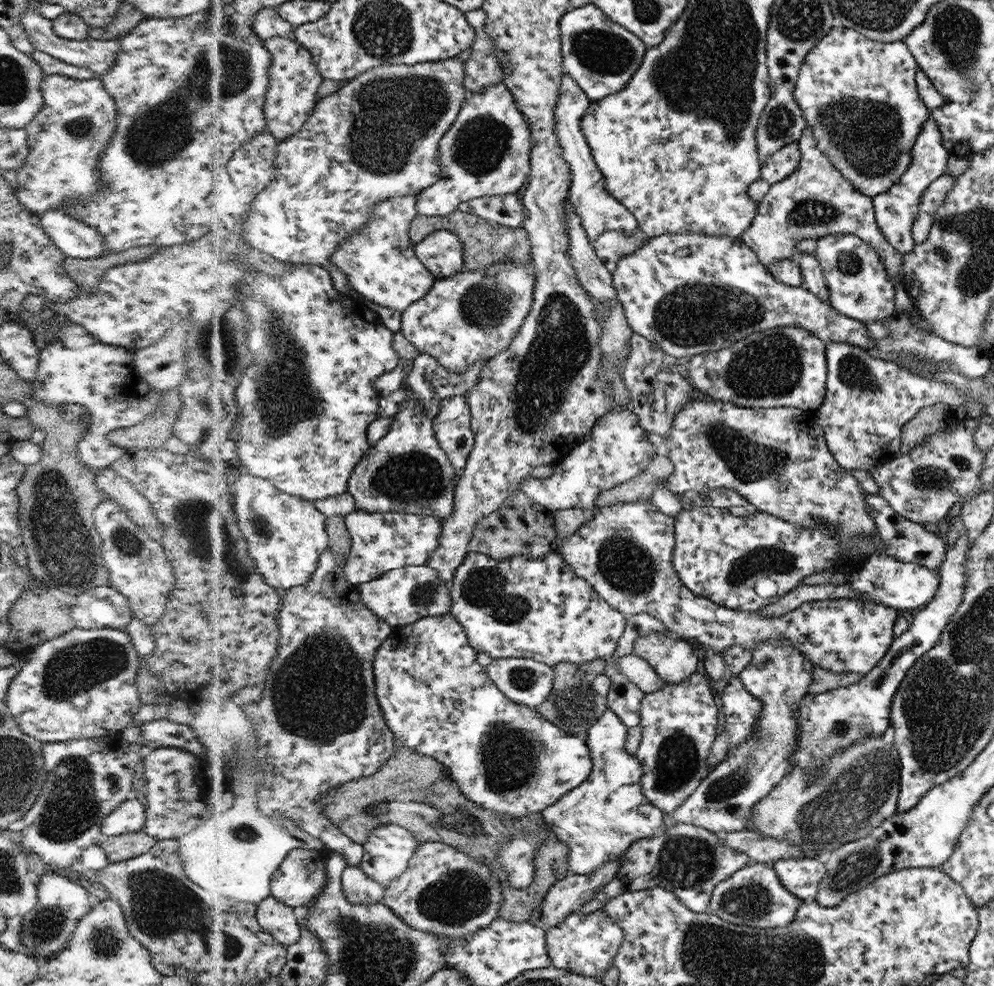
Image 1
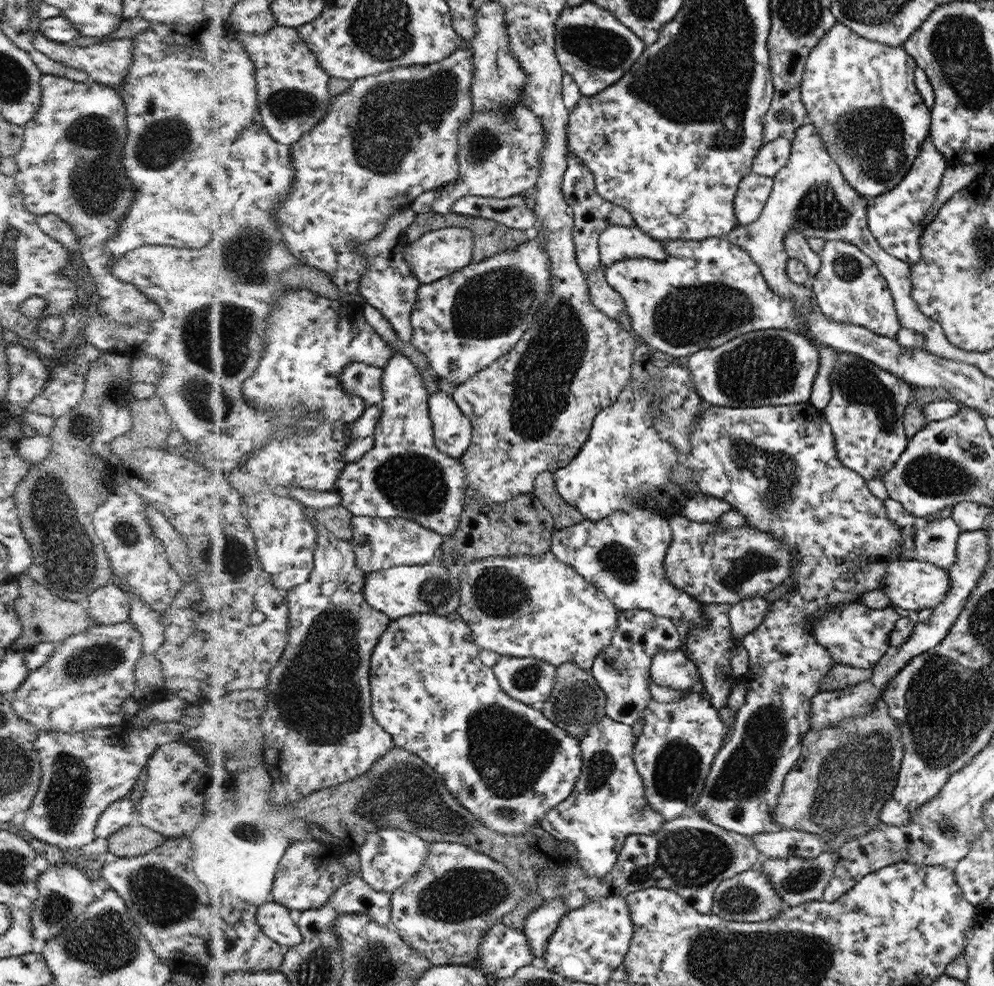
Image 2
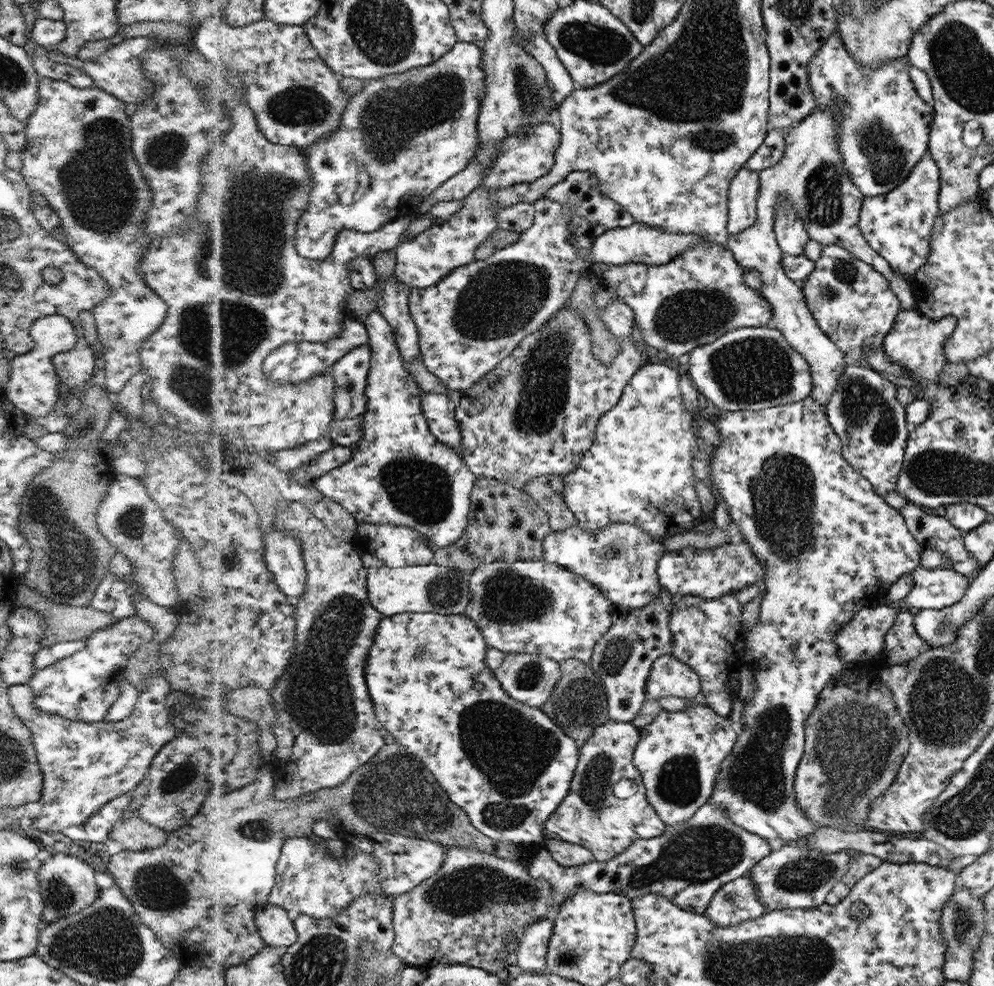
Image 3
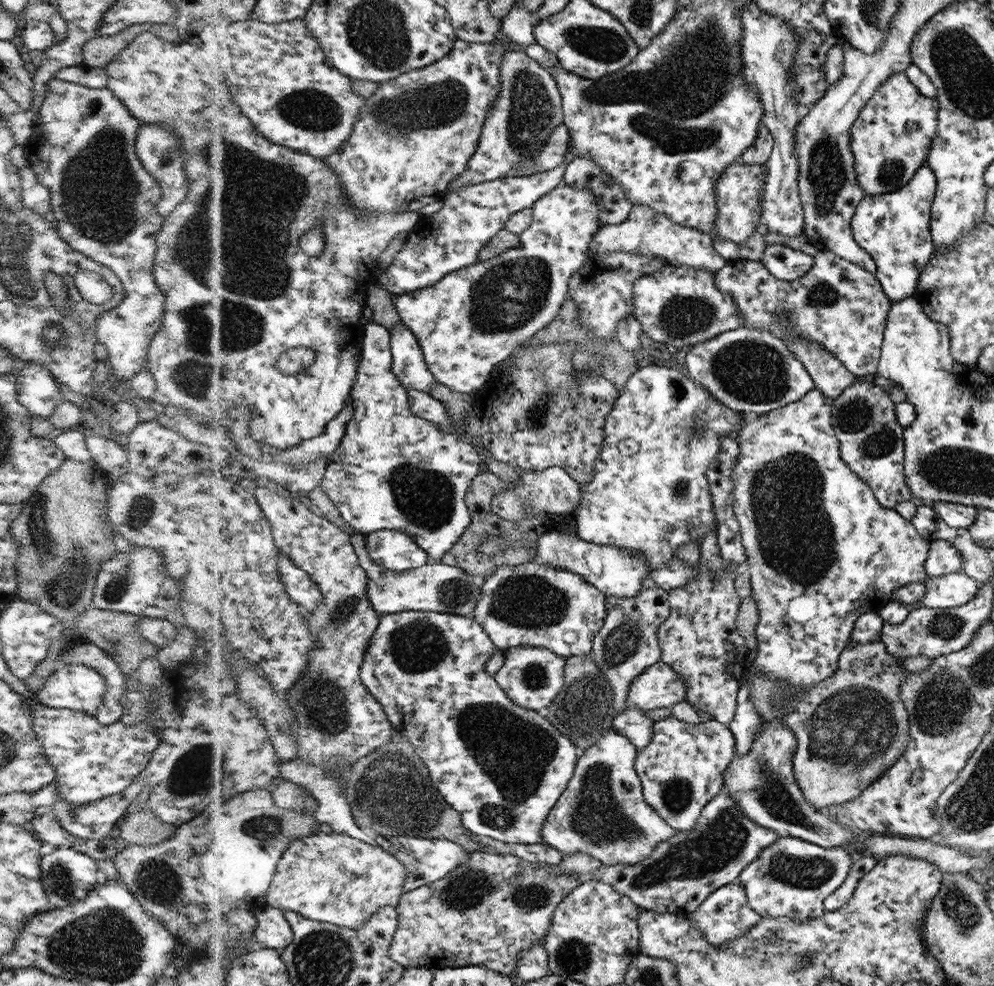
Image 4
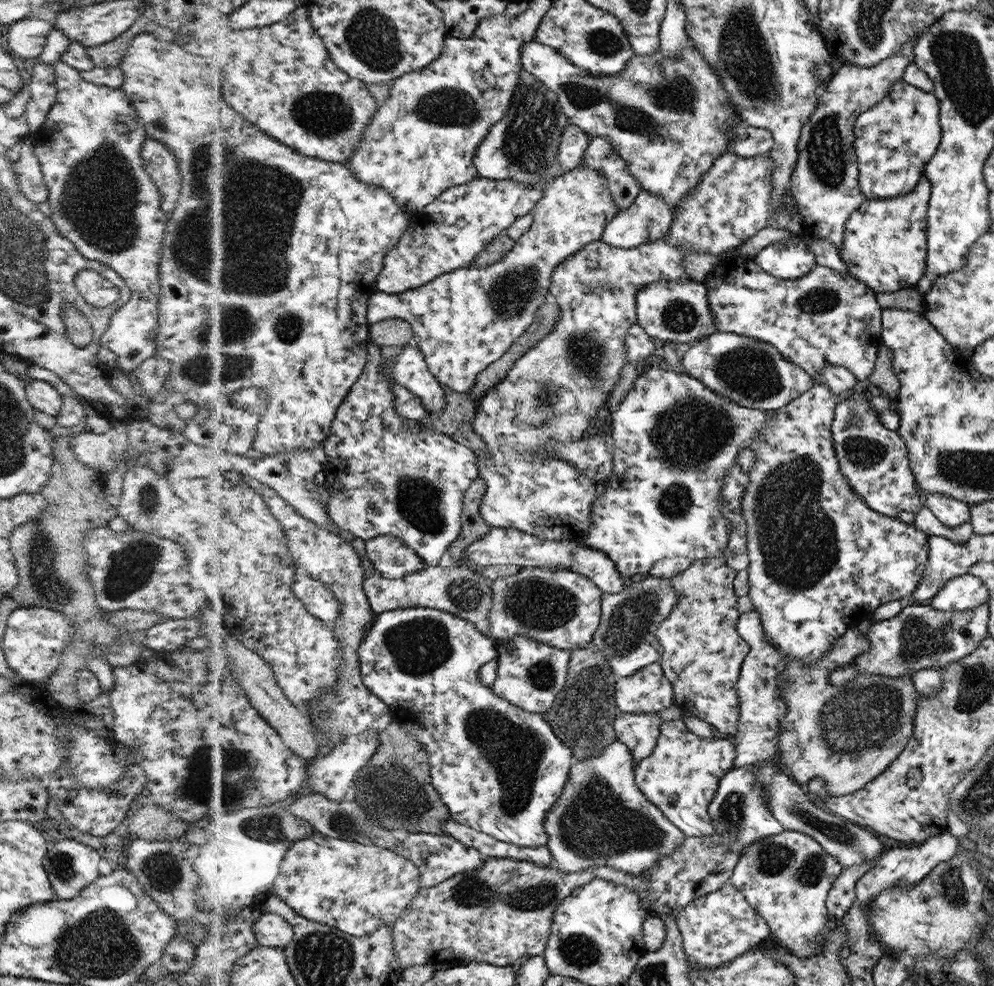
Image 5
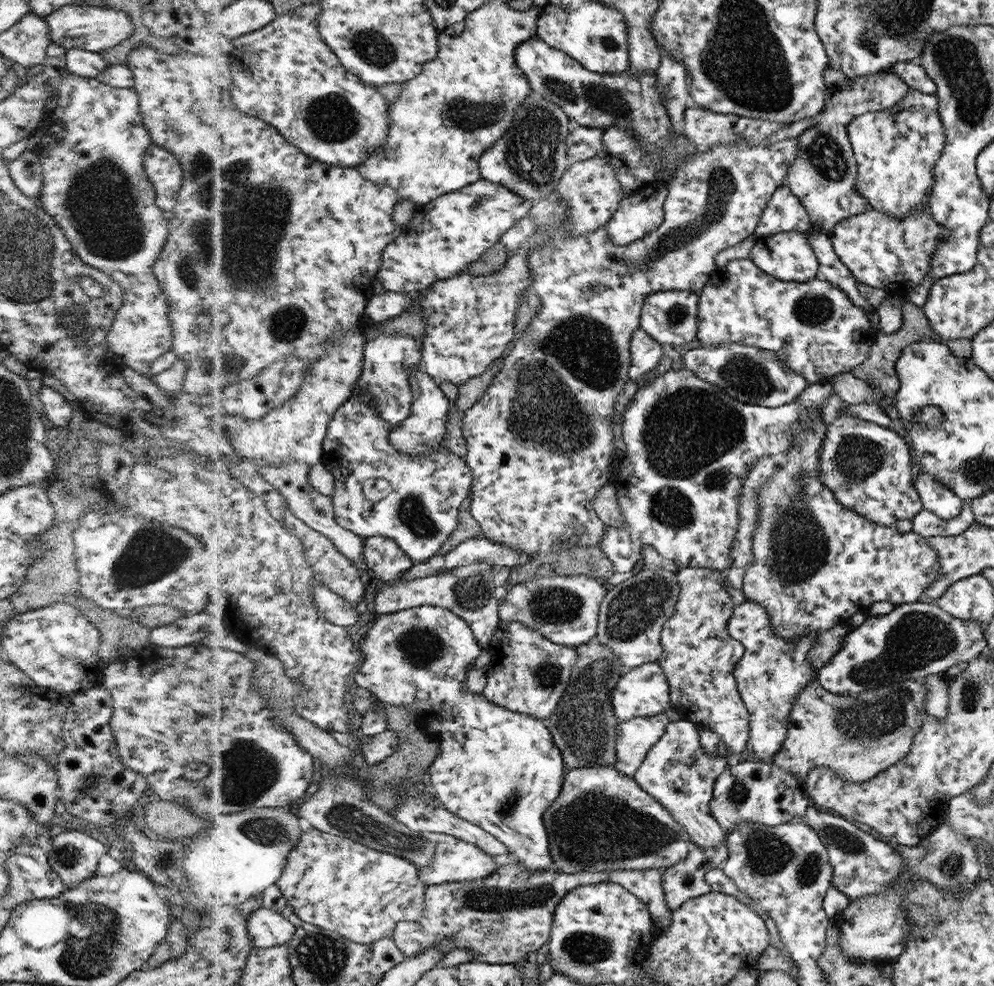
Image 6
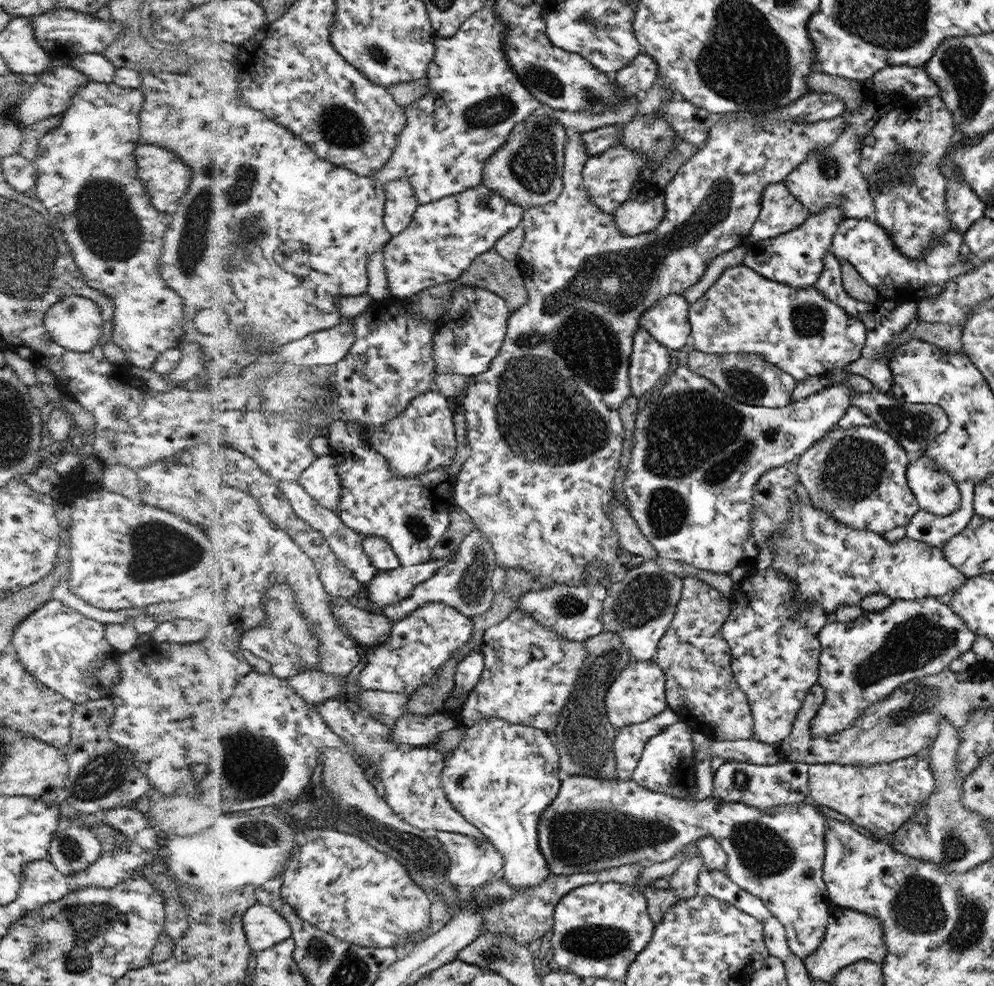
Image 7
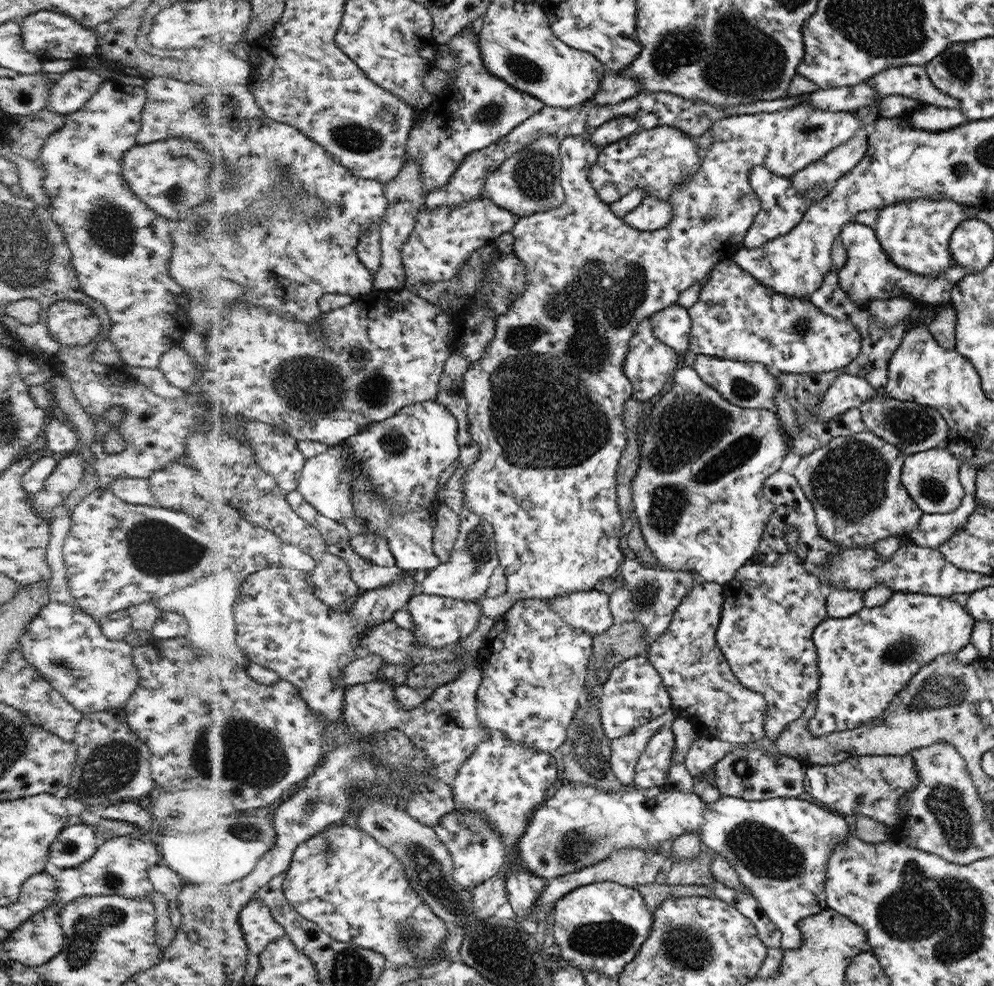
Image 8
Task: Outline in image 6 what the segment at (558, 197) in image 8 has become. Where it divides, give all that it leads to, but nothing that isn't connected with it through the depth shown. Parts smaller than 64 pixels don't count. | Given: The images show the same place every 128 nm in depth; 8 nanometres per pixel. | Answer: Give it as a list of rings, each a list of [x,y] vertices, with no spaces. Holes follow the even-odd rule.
[[[530,89],[530,96],[519,108],[510,128],[479,157],[481,178],[509,189],[530,201],[552,194],[565,172],[567,117],[562,107]]]

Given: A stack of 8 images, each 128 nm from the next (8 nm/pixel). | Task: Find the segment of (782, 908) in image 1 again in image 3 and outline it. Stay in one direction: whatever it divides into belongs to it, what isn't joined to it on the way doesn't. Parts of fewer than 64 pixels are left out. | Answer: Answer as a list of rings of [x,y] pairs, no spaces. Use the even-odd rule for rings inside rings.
[[[747,874],[726,882],[713,894],[710,905],[703,914],[715,925],[738,925],[762,917],[766,907],[758,899],[758,890]]]

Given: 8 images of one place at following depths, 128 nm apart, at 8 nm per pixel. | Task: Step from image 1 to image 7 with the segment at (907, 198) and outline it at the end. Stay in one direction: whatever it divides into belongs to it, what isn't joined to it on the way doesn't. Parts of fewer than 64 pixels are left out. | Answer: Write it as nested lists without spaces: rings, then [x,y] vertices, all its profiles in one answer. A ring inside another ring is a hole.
[[[843,218],[831,241],[830,253],[836,259],[841,258],[849,262],[855,272],[876,290],[879,299],[892,300],[896,306],[916,303],[923,297],[937,295],[943,292],[951,277],[975,268],[974,261],[967,262],[966,259],[959,258],[959,251],[963,249],[964,241],[962,233],[951,230],[947,232],[945,238],[935,241],[923,256],[911,259],[894,245],[889,231],[879,226],[879,223],[866,218]]]

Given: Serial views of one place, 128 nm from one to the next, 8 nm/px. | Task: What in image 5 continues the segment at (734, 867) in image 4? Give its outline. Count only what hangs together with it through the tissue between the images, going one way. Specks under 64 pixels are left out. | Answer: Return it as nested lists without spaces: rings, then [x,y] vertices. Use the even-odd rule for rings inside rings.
[[[735,767],[721,778],[708,814],[713,820],[713,834],[703,838],[685,837],[671,854],[661,856],[652,868],[640,873],[649,884],[646,893],[637,895],[646,912],[675,916],[692,901],[729,882],[743,850],[784,830],[767,810],[766,787],[759,784],[751,767]]]

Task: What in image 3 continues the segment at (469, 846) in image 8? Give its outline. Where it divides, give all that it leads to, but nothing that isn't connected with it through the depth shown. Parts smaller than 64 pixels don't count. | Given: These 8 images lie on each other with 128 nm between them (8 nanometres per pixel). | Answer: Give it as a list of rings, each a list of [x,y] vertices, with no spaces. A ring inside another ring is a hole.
[[[376,833],[371,836],[371,840],[373,844],[370,846],[370,852],[375,859],[380,861],[378,874],[383,886],[379,894],[394,897],[410,892],[441,871],[443,862],[446,862],[446,851],[449,848],[442,843],[421,840],[421,838],[407,838],[401,834]]]

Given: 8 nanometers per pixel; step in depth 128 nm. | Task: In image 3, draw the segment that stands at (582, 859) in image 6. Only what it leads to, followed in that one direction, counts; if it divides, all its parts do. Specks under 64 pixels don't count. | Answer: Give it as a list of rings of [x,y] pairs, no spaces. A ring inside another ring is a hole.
[[[607,720],[595,728],[594,736],[579,742],[578,764],[570,790],[543,825],[545,839],[577,844],[589,850],[592,861],[606,862],[622,854],[631,842],[657,838],[664,832],[666,824],[646,801],[641,772],[633,763],[640,733],[630,722]],[[623,778],[635,784],[635,793],[625,799],[617,798],[611,791],[611,786]]]

